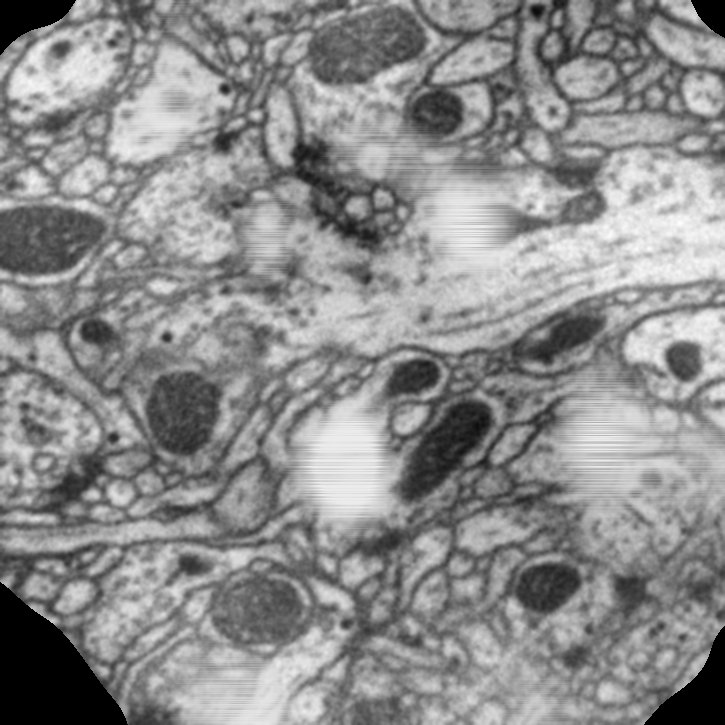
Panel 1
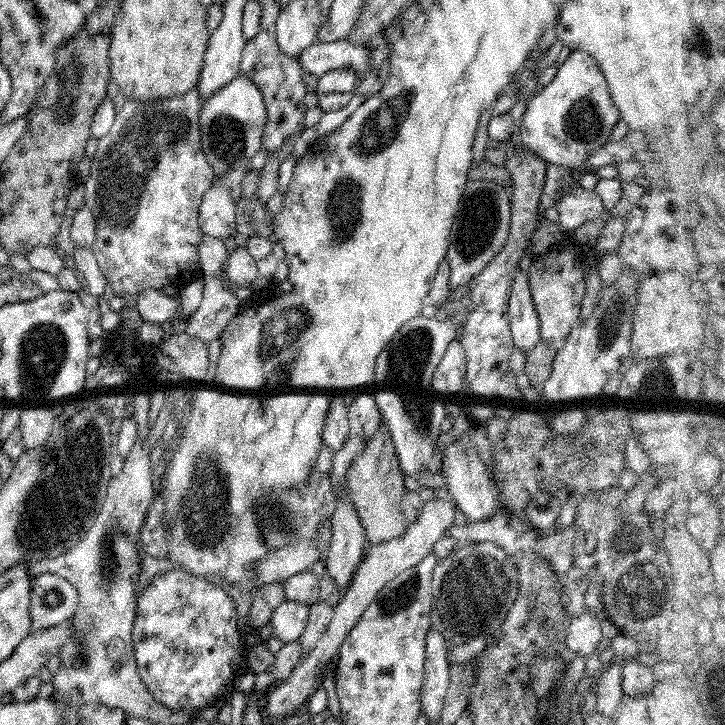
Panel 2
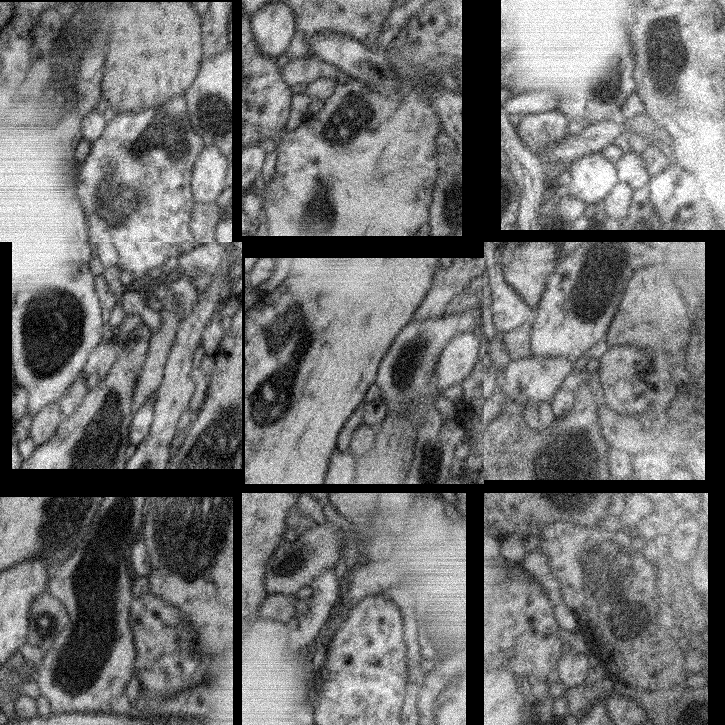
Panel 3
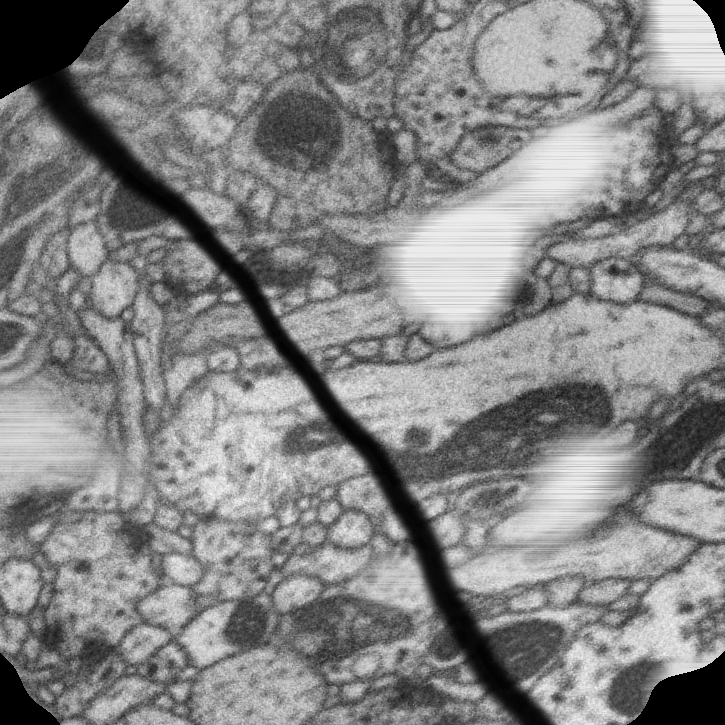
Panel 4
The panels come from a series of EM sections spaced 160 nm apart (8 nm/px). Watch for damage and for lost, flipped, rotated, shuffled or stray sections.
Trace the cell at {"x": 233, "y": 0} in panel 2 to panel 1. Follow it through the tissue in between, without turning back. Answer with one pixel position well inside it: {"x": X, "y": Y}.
{"x": 479, "y": 56}

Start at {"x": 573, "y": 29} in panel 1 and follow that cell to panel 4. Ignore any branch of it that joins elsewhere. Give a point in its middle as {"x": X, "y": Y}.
{"x": 235, "y": 558}

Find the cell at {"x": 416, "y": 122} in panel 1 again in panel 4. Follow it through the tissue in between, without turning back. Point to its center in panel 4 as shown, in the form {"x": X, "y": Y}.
{"x": 223, "y": 629}

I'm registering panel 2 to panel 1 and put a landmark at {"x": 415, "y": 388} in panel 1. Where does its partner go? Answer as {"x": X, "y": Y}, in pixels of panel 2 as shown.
{"x": 417, "y": 361}

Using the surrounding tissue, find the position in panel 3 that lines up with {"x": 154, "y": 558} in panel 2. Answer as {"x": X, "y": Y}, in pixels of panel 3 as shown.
{"x": 145, "y": 581}

